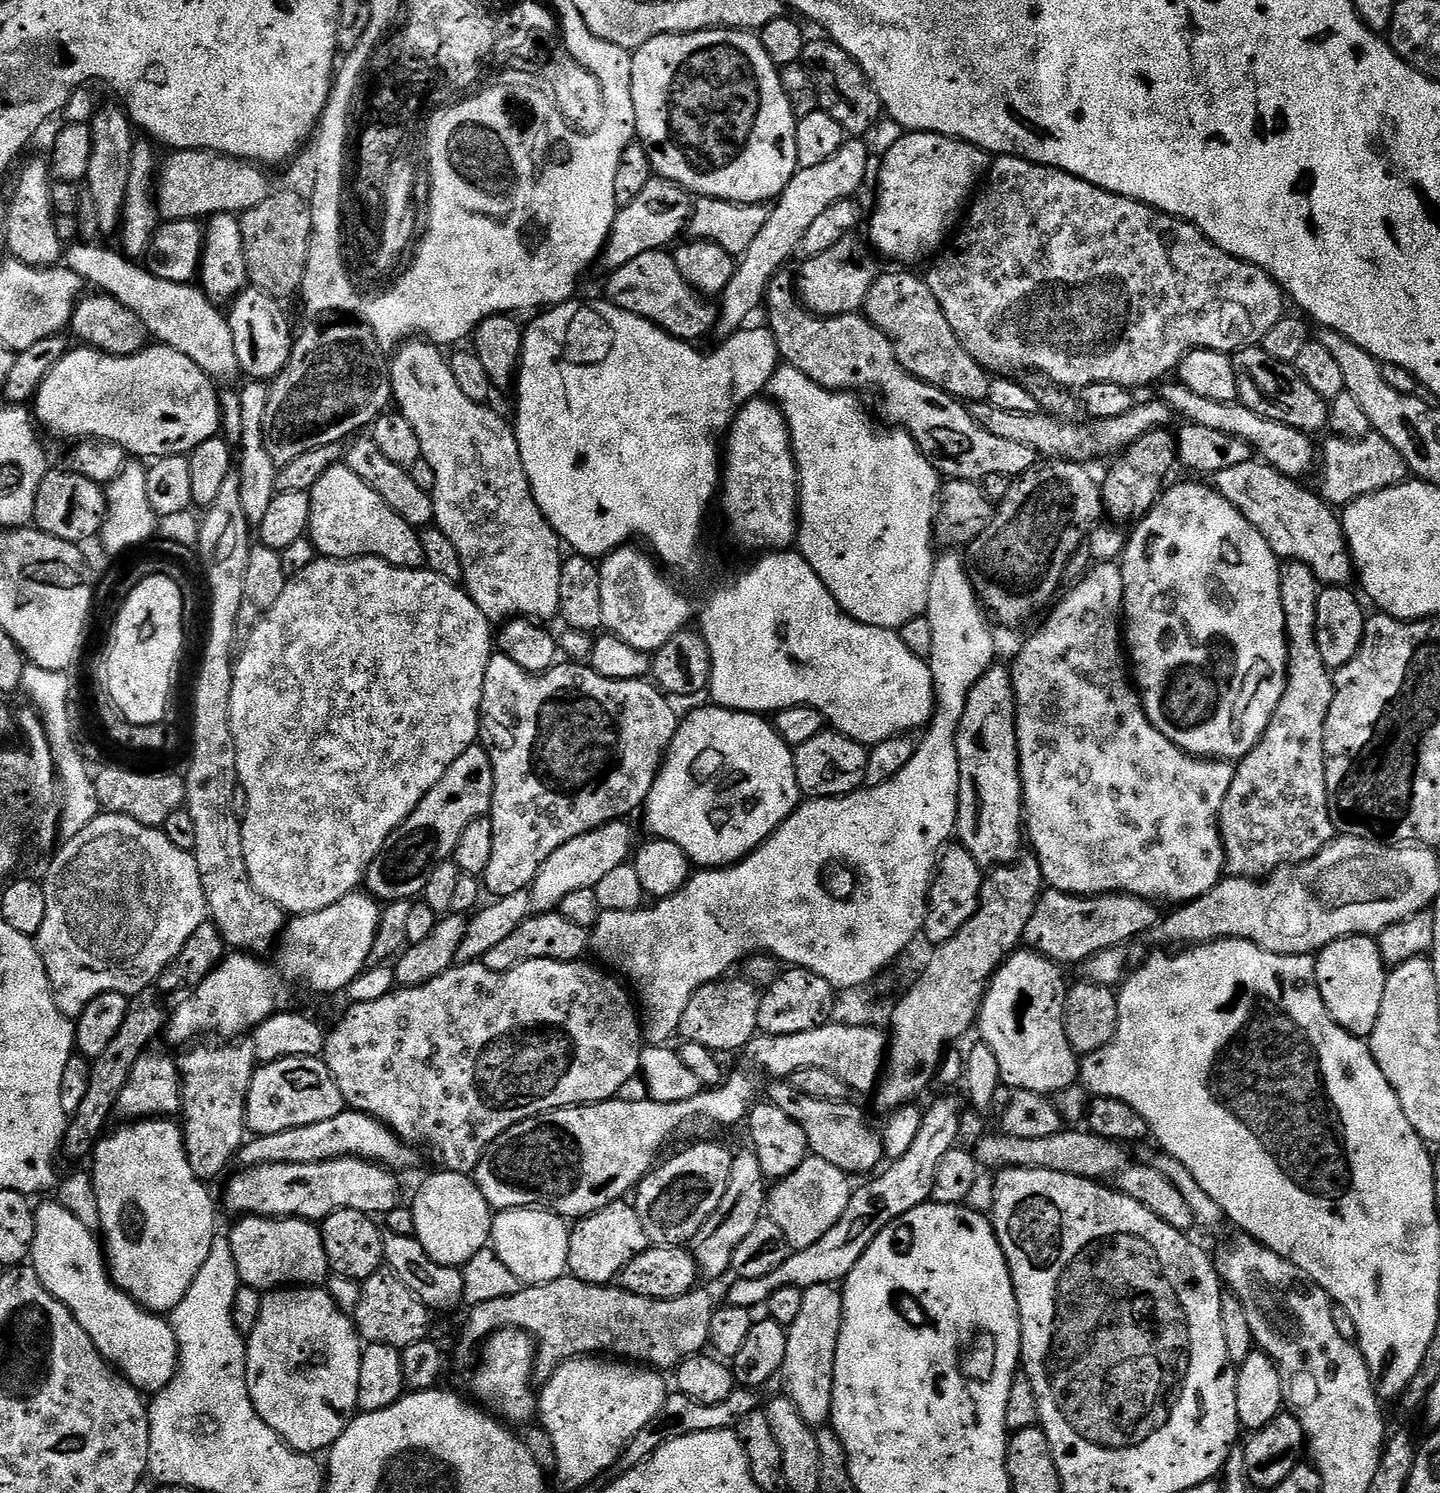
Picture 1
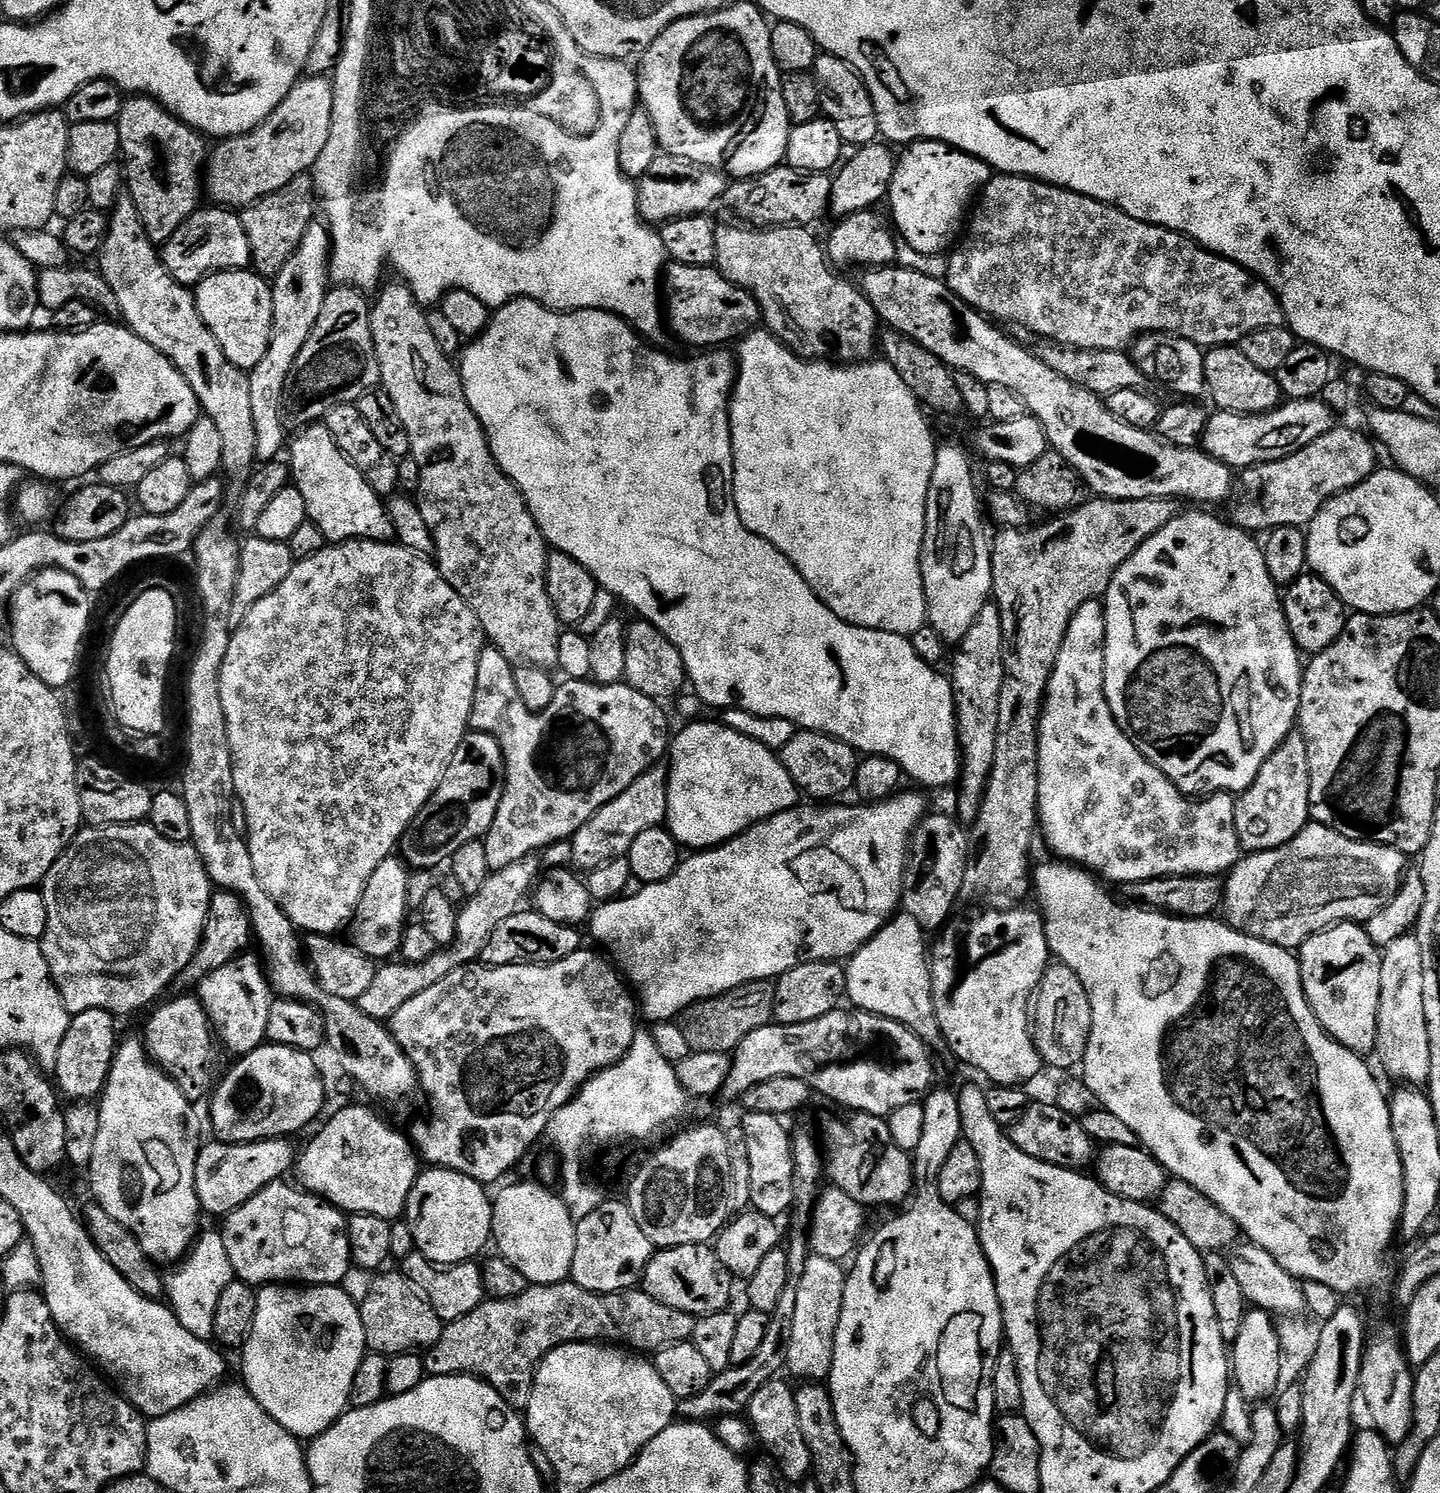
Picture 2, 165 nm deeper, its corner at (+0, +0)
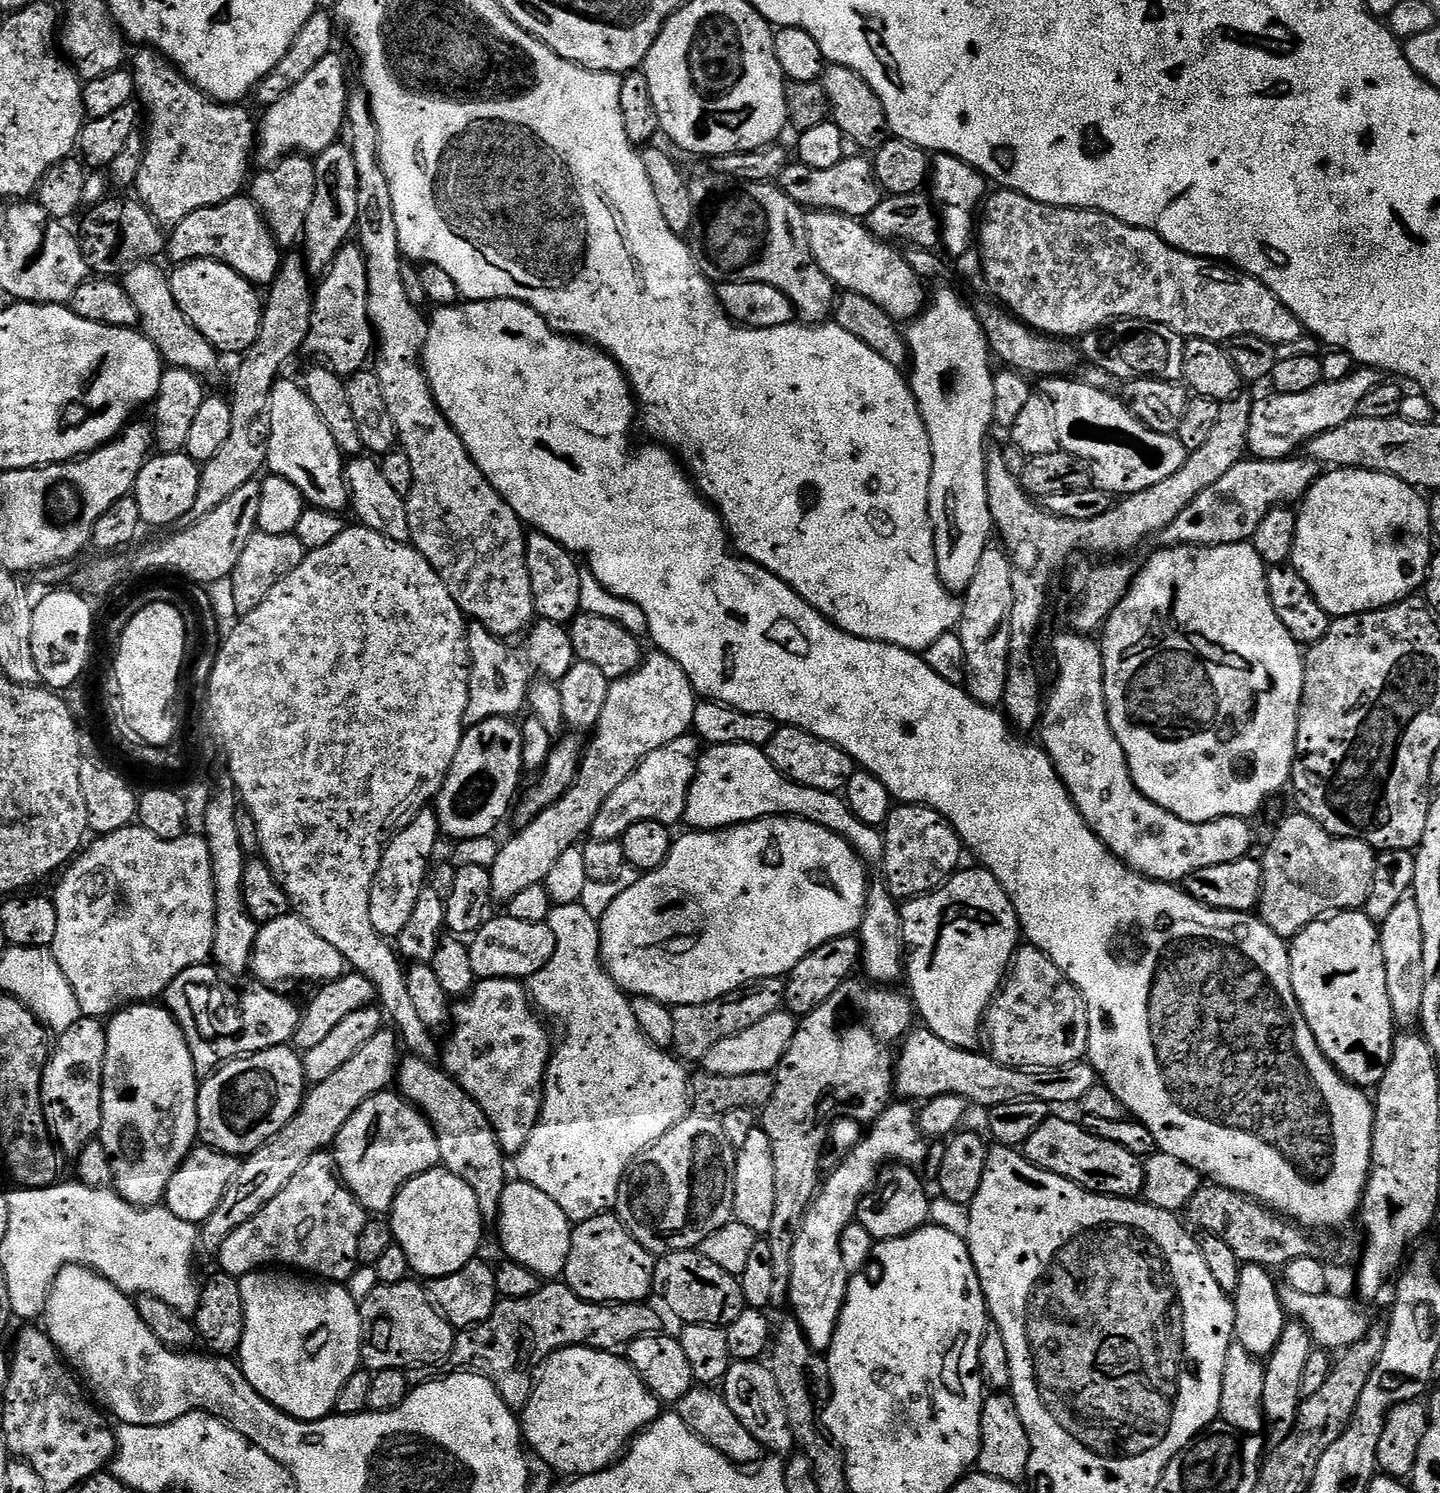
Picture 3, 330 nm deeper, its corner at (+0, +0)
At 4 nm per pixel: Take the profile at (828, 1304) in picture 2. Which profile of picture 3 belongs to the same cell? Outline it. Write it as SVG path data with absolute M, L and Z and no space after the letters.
M892 1102L888 1109L867 1129L856 1149L837 1166L832 1177L821 1183L812 1205L796 1234L787 1303L792 1304L791 1315L800 1325L804 1336L815 1352L827 1353L832 1344L836 1323L848 1294L849 1273L844 1271L840 1254L840 1235L856 1219L856 1206L878 1183L881 1168L899 1162L920 1166L928 1159L929 1145L918 1131L918 1112L911 1103Z

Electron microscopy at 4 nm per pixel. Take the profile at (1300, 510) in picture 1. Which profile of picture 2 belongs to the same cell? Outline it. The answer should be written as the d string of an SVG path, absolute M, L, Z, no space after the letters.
M885 266L882 268L870 268L870 269L867 269L867 271L863 273L864 284L862 283L862 291L864 293L864 297L867 300L869 300L870 303L872 303L872 305L874 306L876 310L876 315L880 317L881 321L883 321L883 323L887 325L887 327L891 329L891 331L900 332L904 336L909 336L911 340L913 340L914 342L918 342L926 350L930 350L930 354L934 354L936 357L938 357L939 360L941 360L942 363L947 364L948 367L952 369L953 373L961 374L960 372L965 372L963 374L965 377L968 377L974 380L980 380L982 383L987 384L987 385L993 384L994 386L1006 386L1006 390L1014 390L1014 394L1019 394L1019 396L1022 398L1022 402L1026 402L1026 406L1028 407L1029 413L1031 413L1031 415L1033 416L1036 416L1038 418L1038 422L1042 422L1042 426L1044 427L1044 429L1046 430L1046 434L1048 435L1049 445L1051 445L1051 447L1055 449L1055 451L1061 452L1062 455L1066 457L1067 460L1069 460L1069 462L1071 462L1072 467L1075 468L1076 470L1076 473L1078 473L1078 475L1080 475L1081 478L1083 478L1084 481L1087 482L1089 489L1091 489L1091 491L1095 493L1097 497L1103 498L1105 500L1137 500L1138 498L1181 498L1180 496L1185 496L1185 498L1188 500L1197 500L1197 502L1200 503L1197 505L1212 506L1208 504L1220 504L1223 502L1224 499L1226 499L1225 501L1227 501L1229 497L1233 495L1233 492L1234 492L1233 469L1227 468L1227 466L1223 464L1222 462L1218 462L1218 458L1214 458L1212 455L1210 455L1210 453L1205 452L1201 450L1200 448L1183 448L1181 444L1170 444L1166 440L1161 440L1159 435L1153 434L1151 431L1143 432L1142 430L1138 430L1134 426L1130 426L1126 422L1122 422L1118 418L1114 418L1114 414L1110 414L1110 410L1108 409L1108 407L1106 407L1105 401L1101 399L1101 397L1096 396L1090 390L1082 390L1078 386L1074 386L1074 382L1066 382L1066 378L1062 378L1062 374L1054 374L1054 370L1050 370L1050 366L1046 366L1046 362L1042 362L1036 357L1036 353L1035 351L1033 351L1031 347L1023 348L1023 346L1020 345L1018 341L1011 340L1011 338L1008 337L1007 334L1004 333L1002 329L1000 329L1003 327L997 326L995 323L993 323L991 319L989 319L989 317L985 316L984 313L979 312L976 308L971 308L970 305L968 305L965 300L963 300L962 298L958 298L958 294L954 294L954 290L950 290L950 286L947 284L947 282L941 279L941 277L939 280L939 278L936 276L927 276L927 274L924 272L915 272L915 270L912 268L900 268L900 267L901 266Z

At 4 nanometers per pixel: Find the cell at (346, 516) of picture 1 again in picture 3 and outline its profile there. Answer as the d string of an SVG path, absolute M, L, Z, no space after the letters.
M277 379L270 398L267 471L294 482L311 507L343 513L350 504L348 482L344 479L345 457L338 450L338 442L334 442L326 422L318 418L318 410L314 410L314 402L310 402L303 387L297 381L295 384L292 380L284 379Z

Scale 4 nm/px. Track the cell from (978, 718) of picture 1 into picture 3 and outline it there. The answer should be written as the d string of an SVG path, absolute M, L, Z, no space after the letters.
M1003 547L982 550L982 559L970 578L970 586L962 594L958 631L964 651L964 683L972 699L986 708L996 708L1003 701L1008 677L1010 652L1010 614L1014 602L1012 564Z

